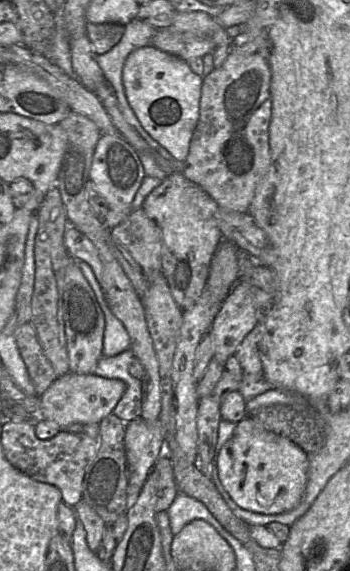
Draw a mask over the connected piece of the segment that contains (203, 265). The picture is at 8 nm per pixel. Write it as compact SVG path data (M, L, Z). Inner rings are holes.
M182 172L168 174L145 199L142 209L162 233L162 272L174 300L182 310L199 299L223 235L215 220L218 203Z

